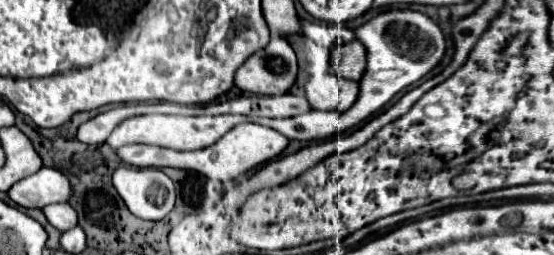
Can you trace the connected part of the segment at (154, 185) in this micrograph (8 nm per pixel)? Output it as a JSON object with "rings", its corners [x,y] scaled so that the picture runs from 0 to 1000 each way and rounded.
{"rings":[[[213,655],[202,710],[235,835],[253,859],[289,867],[314,812],[314,718],[292,663]]]}

